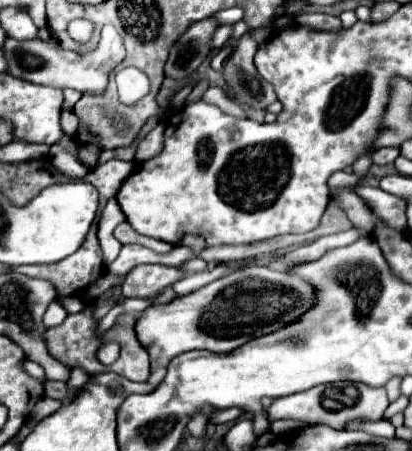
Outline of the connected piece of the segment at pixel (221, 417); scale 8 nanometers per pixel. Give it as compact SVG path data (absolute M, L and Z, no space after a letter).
M232 407L232 409L224 409L224 411L214 413L214 417L210 417L210 421L214 421L214 423L226 423L226 421L236 421L236 419L242 417L242 415L244 415L242 409Z

